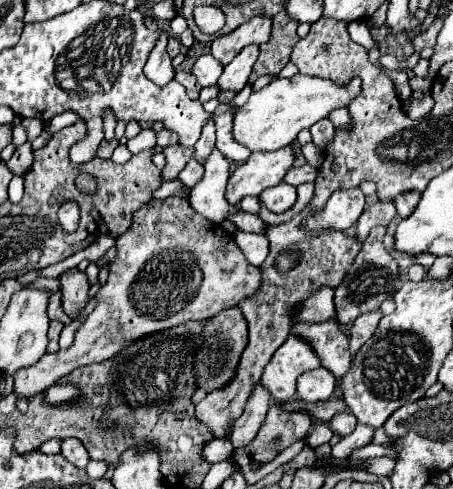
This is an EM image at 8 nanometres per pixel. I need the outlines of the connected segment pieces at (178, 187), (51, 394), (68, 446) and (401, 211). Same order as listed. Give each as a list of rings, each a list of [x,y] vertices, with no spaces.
[[[169,180],[157,192],[153,192],[153,198],[167,198],[171,194],[183,194],[183,190],[187,190],[185,184],[181,184],[179,180]]]
[[[51,386],[45,400],[49,404],[63,404],[63,402],[71,402],[75,400],[75,396],[79,396],[79,390],[75,386]]]
[[[67,438],[67,440],[61,440],[61,454],[71,460],[71,464],[75,464],[77,468],[85,468],[87,462],[89,462],[89,454],[85,450],[85,446],[75,440],[75,438]]]
[[[407,192],[407,194],[397,196],[397,198],[395,198],[395,208],[397,208],[397,214],[399,214],[399,216],[403,216],[403,218],[411,216],[411,214],[413,214],[413,210],[417,208],[419,200],[421,200],[421,194],[419,194],[419,192],[411,192],[411,194]]]

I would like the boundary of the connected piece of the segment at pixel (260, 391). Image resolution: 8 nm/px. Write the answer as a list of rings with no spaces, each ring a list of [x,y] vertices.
[[[257,382],[251,390],[251,396],[247,400],[243,414],[235,420],[235,426],[229,437],[235,448],[247,446],[257,436],[257,432],[265,420],[269,402],[271,402],[271,392],[261,382]]]

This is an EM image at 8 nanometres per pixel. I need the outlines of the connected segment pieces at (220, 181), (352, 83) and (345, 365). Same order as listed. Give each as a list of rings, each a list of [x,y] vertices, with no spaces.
[[[215,148],[205,160],[205,176],[203,180],[191,190],[189,202],[195,210],[205,214],[211,222],[221,224],[227,220],[229,214],[239,212],[239,206],[233,206],[225,198],[225,188],[229,182],[229,162],[227,158]]]
[[[295,74],[293,78],[277,78],[269,86],[251,92],[247,104],[243,104],[235,114],[233,136],[253,152],[279,150],[291,144],[303,128],[311,128],[315,122],[327,118],[335,108],[347,108],[359,96],[359,90],[359,76],[351,78],[345,84],[305,74]]]
[[[299,322],[293,326],[293,332],[305,336],[311,346],[315,346],[315,354],[321,358],[323,368],[333,372],[335,376],[335,392],[331,398],[341,400],[341,380],[351,368],[351,354],[349,354],[349,338],[337,328],[335,322],[321,322],[321,324],[303,324]]]

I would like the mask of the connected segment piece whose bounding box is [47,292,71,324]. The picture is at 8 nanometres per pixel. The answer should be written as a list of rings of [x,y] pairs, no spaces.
[[[57,292],[57,296],[55,298],[51,298],[51,302],[49,302],[49,306],[47,306],[47,314],[49,314],[49,318],[51,320],[59,320],[59,322],[63,322],[63,324],[69,324],[69,316],[65,314],[65,312],[62,310],[62,303],[59,302],[61,300],[61,294]]]

